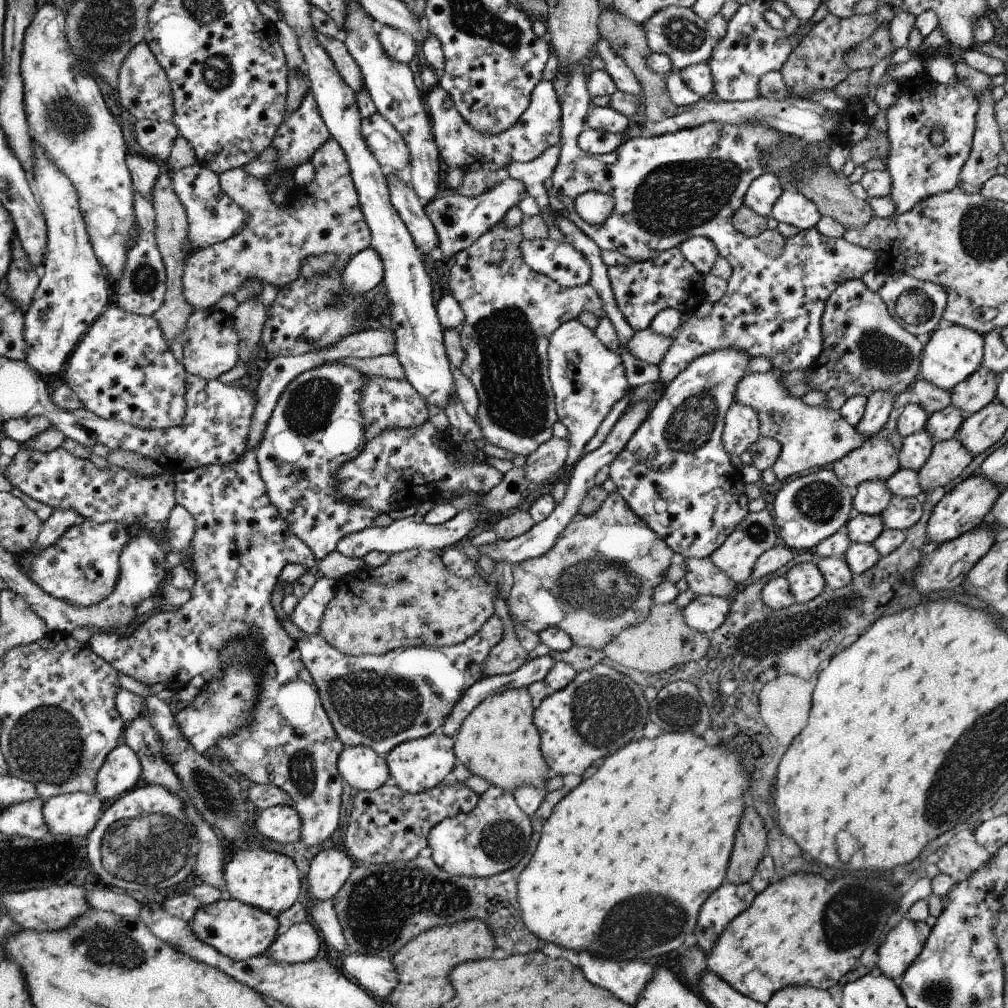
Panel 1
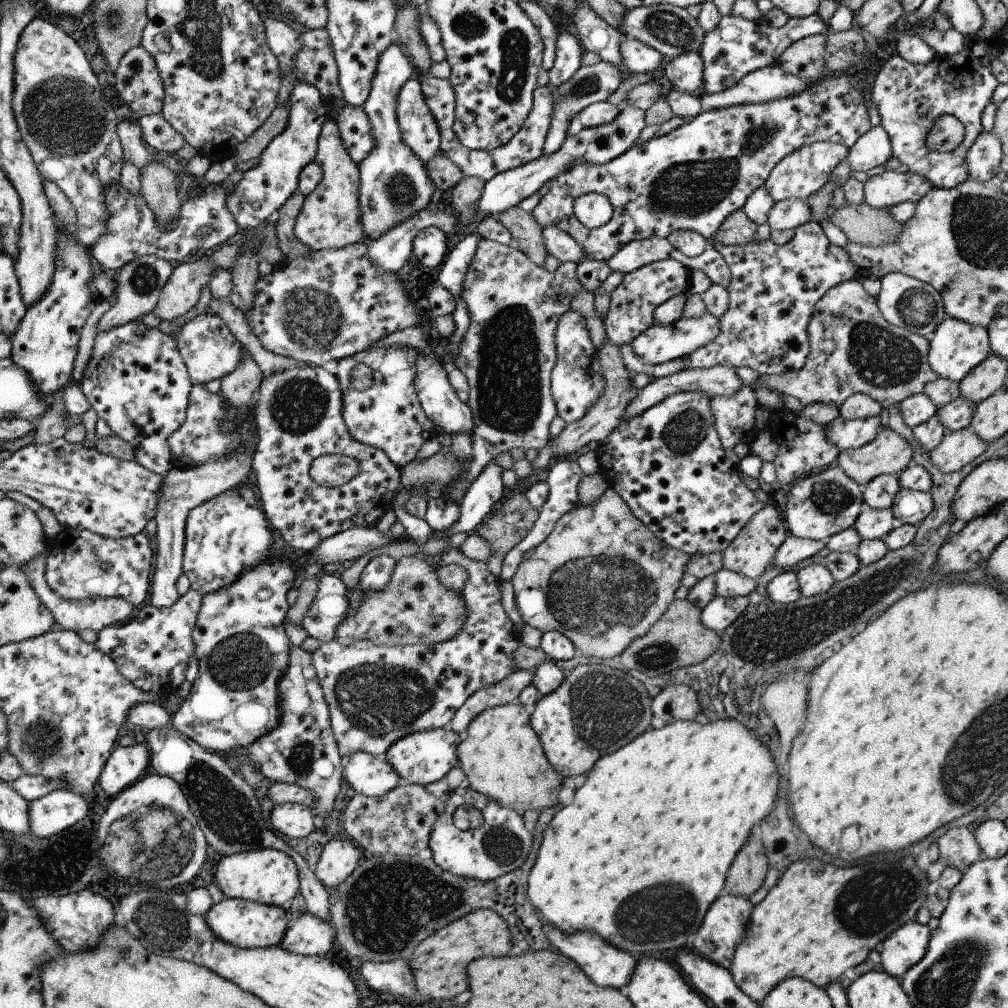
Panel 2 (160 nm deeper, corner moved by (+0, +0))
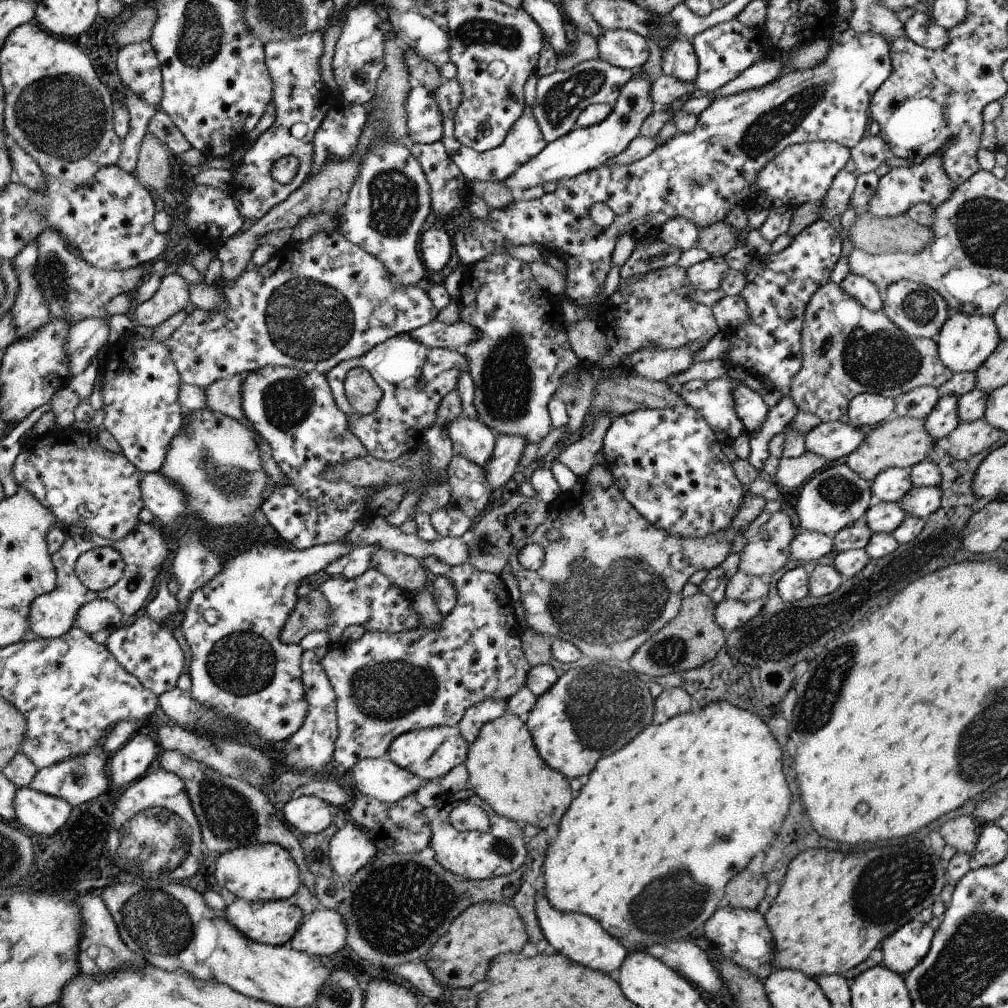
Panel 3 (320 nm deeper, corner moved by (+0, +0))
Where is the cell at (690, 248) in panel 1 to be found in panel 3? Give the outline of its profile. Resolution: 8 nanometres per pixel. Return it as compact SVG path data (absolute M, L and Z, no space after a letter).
M670 218L657 232L658 238L679 250L690 250L698 246L700 229L686 218Z

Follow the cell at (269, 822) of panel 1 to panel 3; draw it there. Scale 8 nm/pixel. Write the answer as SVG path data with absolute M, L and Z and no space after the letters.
M304 796L291 799L284 806L283 821L288 826L296 826L302 834L318 834L334 822L334 814L323 799Z

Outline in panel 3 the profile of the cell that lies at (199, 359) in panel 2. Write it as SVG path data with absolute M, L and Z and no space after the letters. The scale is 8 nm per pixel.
M340 231L316 234L308 242L292 241L276 250L264 266L250 261L234 285L226 285L224 281L217 285L224 294L218 310L194 310L165 341L171 348L182 382L199 388L266 366L288 366L308 374L316 370L327 375L340 362L361 358L392 337L433 322L439 314L428 293L413 285L396 286L384 262L349 242Z

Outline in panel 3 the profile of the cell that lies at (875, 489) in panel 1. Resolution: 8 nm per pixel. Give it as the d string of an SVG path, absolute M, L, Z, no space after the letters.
M888 468L870 482L875 501L899 502L912 487L909 468Z

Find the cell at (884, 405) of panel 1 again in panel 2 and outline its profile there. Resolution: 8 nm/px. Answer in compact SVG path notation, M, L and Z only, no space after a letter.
M880 416L854 420L836 418L828 424L826 438L840 451L856 449L872 442L882 428Z

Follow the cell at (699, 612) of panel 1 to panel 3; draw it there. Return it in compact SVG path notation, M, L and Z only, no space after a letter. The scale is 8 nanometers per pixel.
M725 599L717 604L713 611L713 621L726 632L732 633L736 628L740 628L758 616L762 608L766 605L765 599L759 599L751 602L741 602L731 599Z

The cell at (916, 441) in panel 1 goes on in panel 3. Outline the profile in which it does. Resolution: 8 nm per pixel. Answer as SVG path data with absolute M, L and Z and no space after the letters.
M948 394L941 396L936 407L925 419L924 428L934 438L934 442L948 437L958 426L958 396Z

